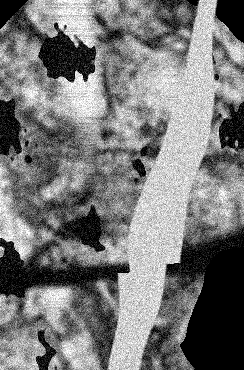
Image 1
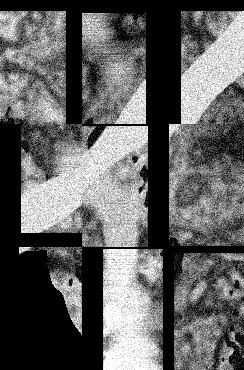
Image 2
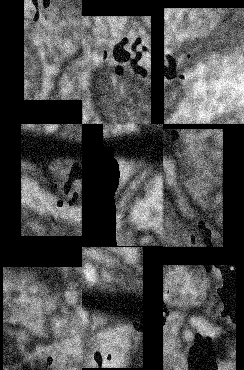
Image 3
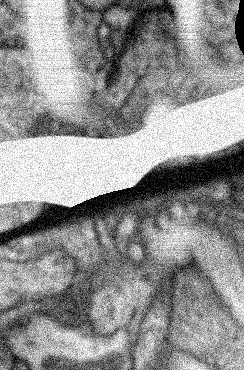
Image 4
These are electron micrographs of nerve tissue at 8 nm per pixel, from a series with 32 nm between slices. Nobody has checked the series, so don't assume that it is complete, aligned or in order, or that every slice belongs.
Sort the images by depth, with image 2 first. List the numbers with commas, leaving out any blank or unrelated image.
2, 3, 4, 1

